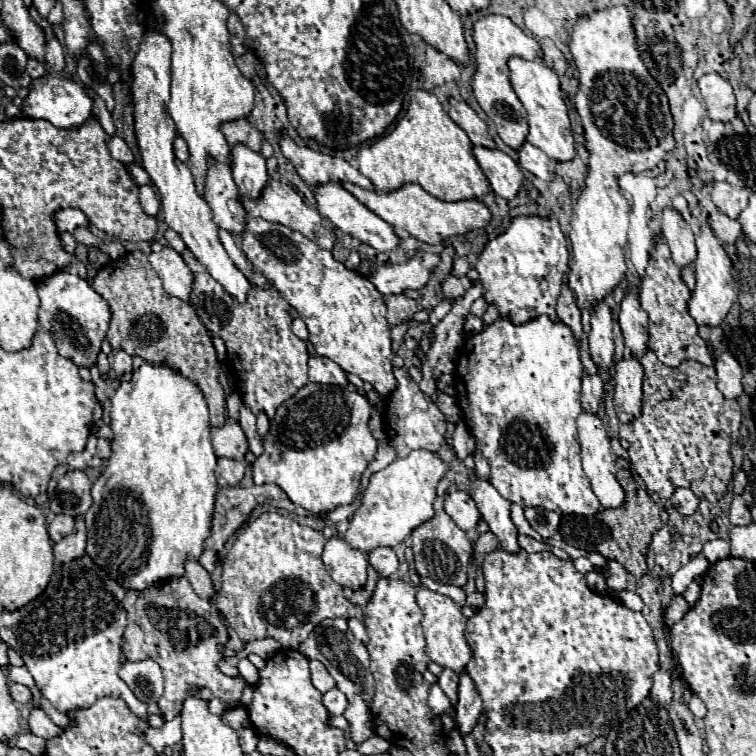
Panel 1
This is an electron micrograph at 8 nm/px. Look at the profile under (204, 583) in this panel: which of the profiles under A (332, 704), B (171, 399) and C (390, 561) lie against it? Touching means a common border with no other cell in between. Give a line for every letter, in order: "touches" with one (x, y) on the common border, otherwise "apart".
A: apart
B: touches (185, 561)
C: apart

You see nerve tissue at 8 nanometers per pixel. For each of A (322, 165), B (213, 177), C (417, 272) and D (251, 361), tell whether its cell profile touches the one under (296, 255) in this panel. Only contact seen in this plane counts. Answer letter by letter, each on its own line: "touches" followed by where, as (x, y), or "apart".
A: apart
B: touches (244, 226)
C: touches (374, 286)
D: touches (280, 293)

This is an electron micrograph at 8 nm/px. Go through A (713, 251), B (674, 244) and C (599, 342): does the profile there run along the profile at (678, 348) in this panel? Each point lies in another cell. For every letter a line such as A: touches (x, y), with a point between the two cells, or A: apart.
A: touches (688, 310)
B: touches (670, 253)
C: apart

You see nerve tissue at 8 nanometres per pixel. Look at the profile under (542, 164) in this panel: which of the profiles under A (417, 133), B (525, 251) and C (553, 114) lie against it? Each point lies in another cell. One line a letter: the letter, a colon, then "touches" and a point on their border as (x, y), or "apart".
A: apart
B: apart
C: touches (541, 150)

